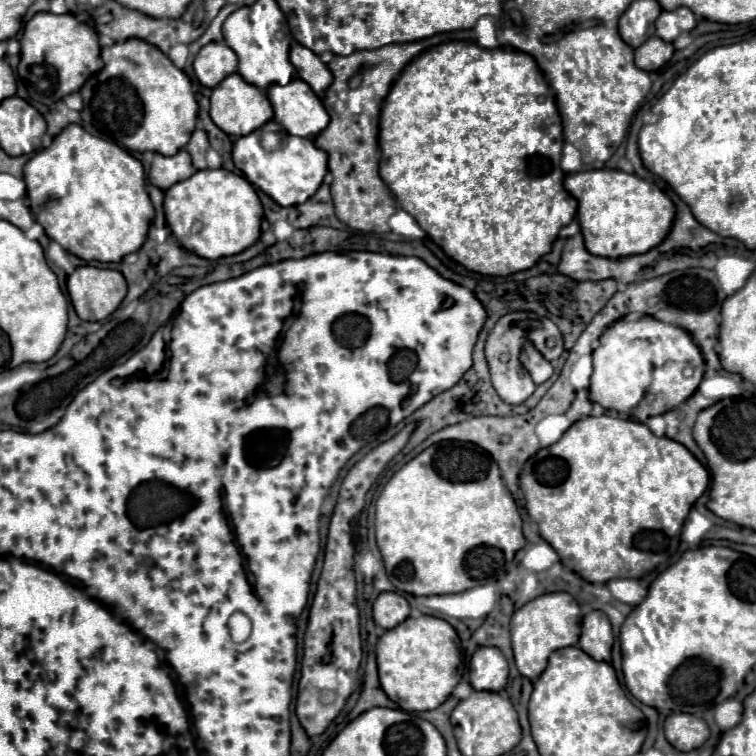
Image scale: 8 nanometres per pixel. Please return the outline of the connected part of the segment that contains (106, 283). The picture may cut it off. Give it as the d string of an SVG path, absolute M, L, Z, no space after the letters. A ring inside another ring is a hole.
M80 266L68 276L68 294L82 320L104 320L124 300L126 280L118 270Z

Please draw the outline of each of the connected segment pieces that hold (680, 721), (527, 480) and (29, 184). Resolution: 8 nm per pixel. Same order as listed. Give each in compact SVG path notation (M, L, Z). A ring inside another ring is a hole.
M682 712L670 714L666 718L664 732L668 742L680 752L690 752L700 748L710 736L708 724L702 718L694 714L682 714Z
M602 414L598 418L584 416L578 422L574 422L556 444L548 446L546 450L542 450L534 458L530 458L520 476L520 488L526 498L526 510L528 510L528 516L538 524L540 536L558 552L560 562L564 566L572 568L574 572L578 572L584 580L588 580L592 584L606 584L608 580L614 580L614 578L642 578L646 572L654 570L658 564L668 560L678 548L678 540L680 540L678 536L680 536L682 524L684 524L692 504L704 494L704 490L707 490L709 485L708 470L694 458L694 454L690 454L690 450L686 450L686 446L682 446L680 442L674 442L666 436L662 436L662 438L654 436L646 424L622 420L622 418L614 418L614 416L606 416L606 414Z
M70 124L50 148L36 152L24 170L28 206L54 242L86 262L120 262L146 240L154 206L146 192L144 168L118 144Z

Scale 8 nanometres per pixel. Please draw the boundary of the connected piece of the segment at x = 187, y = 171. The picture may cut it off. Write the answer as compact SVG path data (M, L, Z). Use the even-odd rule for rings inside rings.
M180 150L174 156L162 156L156 154L152 160L152 168L148 174L150 184L158 186L160 190L168 190L174 182L182 182L194 174L194 166L190 160L190 154L186 150Z

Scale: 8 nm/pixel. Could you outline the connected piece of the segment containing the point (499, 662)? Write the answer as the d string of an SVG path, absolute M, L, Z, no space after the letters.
M482 646L470 660L470 684L474 690L500 692L508 682L508 662L498 648Z

